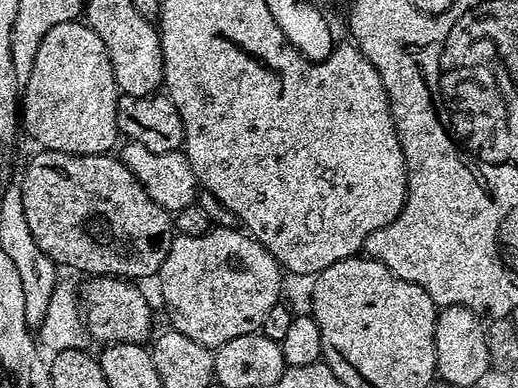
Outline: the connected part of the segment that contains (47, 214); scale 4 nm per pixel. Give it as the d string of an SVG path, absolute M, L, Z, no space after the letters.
M39 149L26 166L20 189L24 200L24 217L36 244L59 267L83 270L86 276L113 276L127 280L153 279L161 270L176 237L174 218L132 176L121 157L109 154L69 154Z

